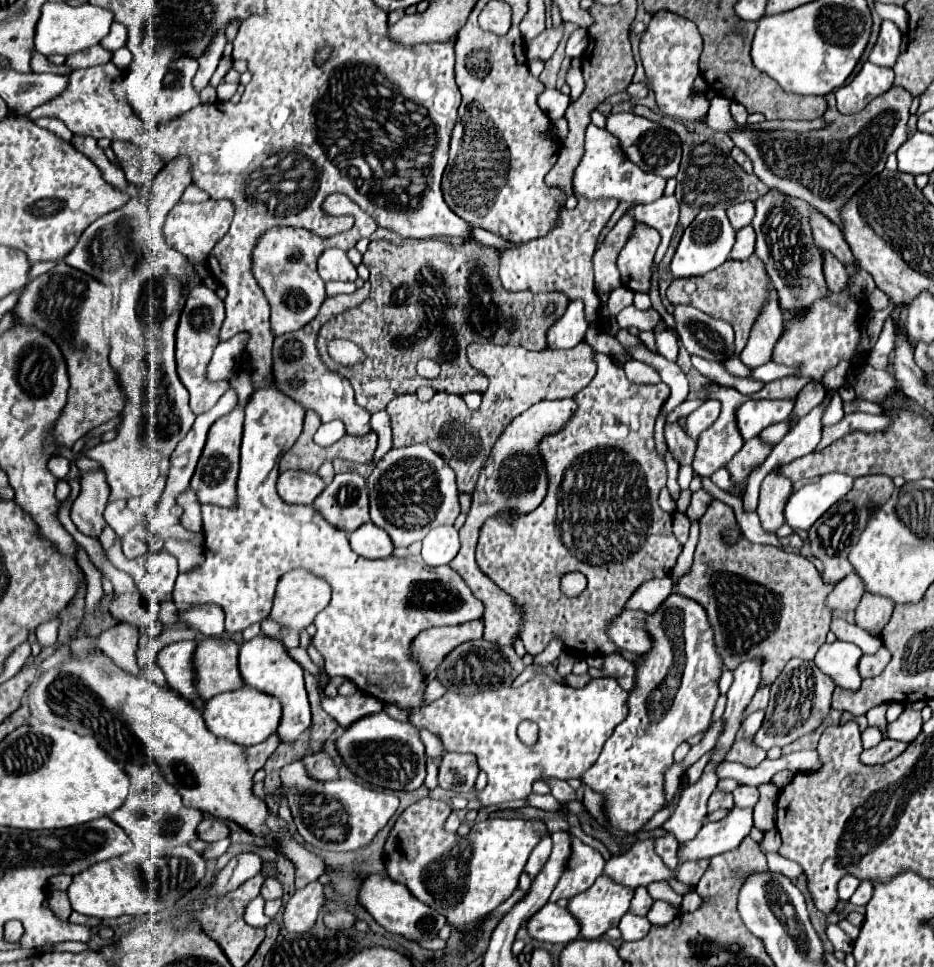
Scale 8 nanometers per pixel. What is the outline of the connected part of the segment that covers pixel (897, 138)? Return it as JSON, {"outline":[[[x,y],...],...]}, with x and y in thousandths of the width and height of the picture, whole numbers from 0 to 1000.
{"outline":[[[954,91],[915,120],[898,118],[892,97],[885,97],[883,101],[888,114],[881,122],[888,124],[888,130],[862,139],[845,134],[804,134],[800,132],[800,114],[793,108],[783,105],[787,132],[781,141],[785,149],[806,165],[808,180],[815,188],[823,194],[832,192],[845,203],[864,207],[875,219],[900,236],[900,213],[905,213],[909,203],[913,203],[930,184],[939,182],[948,174],[950,161],[960,157],[971,145],[971,124],[978,101],[971,93]]]}

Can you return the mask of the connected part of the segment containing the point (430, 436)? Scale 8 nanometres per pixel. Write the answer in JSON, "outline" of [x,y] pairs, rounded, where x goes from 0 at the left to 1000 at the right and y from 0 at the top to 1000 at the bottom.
{"outline":[[[620,354],[609,362],[581,362],[566,364],[558,358],[532,358],[532,356],[506,356],[500,362],[502,376],[524,391],[524,403],[517,407],[517,416],[511,424],[502,424],[498,414],[487,407],[468,405],[459,416],[449,416],[444,407],[431,407],[414,418],[421,441],[421,461],[438,461],[457,457],[489,490],[491,509],[506,511],[513,486],[526,469],[536,445],[554,432],[554,428],[566,424],[581,414],[611,412],[624,403],[637,389],[639,376],[635,374],[635,360],[628,354]]]}

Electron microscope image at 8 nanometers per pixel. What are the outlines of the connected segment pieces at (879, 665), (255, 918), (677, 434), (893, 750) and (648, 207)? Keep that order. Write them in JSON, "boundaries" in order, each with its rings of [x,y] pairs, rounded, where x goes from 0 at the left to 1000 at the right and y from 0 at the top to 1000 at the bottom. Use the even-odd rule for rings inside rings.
{"boundaries":[[[[943,668],[937,676],[933,676],[933,678],[924,678],[922,680],[922,685],[920,685],[920,695],[922,695],[922,699],[924,701],[935,701],[935,699],[939,699],[950,687],[952,687],[952,680],[954,680],[954,676],[952,676],[952,672],[948,670],[948,668]]],[[[279,927],[271,933],[267,933],[267,937],[262,941],[262,953],[267,953],[267,958],[282,960],[288,953],[288,949],[282,945],[282,937],[284,937],[284,931]]],[[[727,436],[712,438],[712,455],[714,455],[714,461],[727,480],[740,480],[742,478],[746,457],[742,457],[742,453],[738,453],[733,449],[733,445],[727,441]]],[[[945,765],[941,771],[937,771],[937,774],[933,774],[933,776],[924,776],[924,778],[922,778],[922,788],[926,788],[928,792],[948,790],[948,788],[960,784],[969,774],[971,774],[969,767]]],[[[708,203],[699,211],[684,211],[684,213],[676,215],[673,221],[682,230],[691,230],[691,232],[695,232],[695,234],[706,238],[708,252],[706,252],[703,263],[700,265],[700,272],[704,276],[708,269],[710,269],[710,265],[712,265],[712,261],[714,261],[714,254],[716,254],[716,248],[721,244],[721,238],[725,234],[725,225],[727,225],[725,205],[723,203]]]]}

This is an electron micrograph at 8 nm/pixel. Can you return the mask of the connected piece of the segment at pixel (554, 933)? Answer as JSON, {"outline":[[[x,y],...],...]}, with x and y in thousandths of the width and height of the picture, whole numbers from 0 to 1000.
{"outline":[[[584,935],[566,953],[566,968],[579,974],[601,974],[609,976],[620,970],[622,958],[613,949],[613,945],[607,945],[607,939],[601,939],[596,935]]]}

